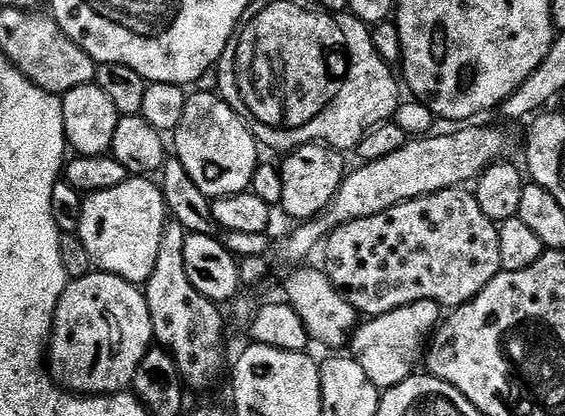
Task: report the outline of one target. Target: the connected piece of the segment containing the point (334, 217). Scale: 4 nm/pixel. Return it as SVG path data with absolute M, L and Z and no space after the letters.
M461 126L458 132L449 132L446 136L430 134L424 138L406 139L405 145L391 154L387 154L378 160L362 163L362 168L357 168L348 173L341 181L335 198L328 208L320 216L296 225L297 228L281 244L281 256L285 260L297 260L293 262L305 262L313 252L313 247L320 245L328 237L329 233L339 224L350 224L352 220L367 222L375 214L383 214L383 210L391 210L391 206L402 204L405 200L414 200L420 196L426 196L432 192L447 188L460 188L466 182L473 180L477 175L484 173L493 164L502 159L501 136L493 128L469 128L473 126Z

